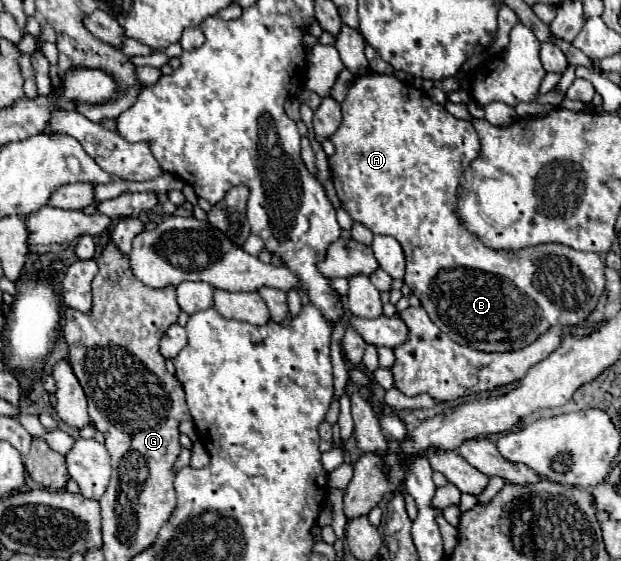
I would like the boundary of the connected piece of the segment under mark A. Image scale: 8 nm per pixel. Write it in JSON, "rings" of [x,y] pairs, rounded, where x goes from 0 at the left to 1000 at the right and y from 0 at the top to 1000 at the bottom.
{"rings":[[[593,130],[576,137],[564,159],[560,169],[551,184],[551,219],[541,230],[541,237],[531,244],[531,251],[541,262],[541,273],[528,283],[531,287],[531,301],[535,301],[535,319],[538,319],[538,337],[544,344],[544,355],[551,358],[551,369],[564,380],[564,387],[583,401],[589,401],[602,419],[628,419],[634,422],[644,437],[647,447],[654,455],[654,490],[651,490],[651,504],[660,512],[660,519],[676,533],[680,547],[686,551],[686,558],[692,561],[696,576],[715,590],[718,597],[725,597],[734,611],[741,615],[754,615],[760,619],[760,611],[767,611],[767,604],[760,604],[760,590],[741,590],[741,476],[754,476],[754,483],[779,483],[779,490],[818,490],[818,497],[831,497],[831,515],[815,529],[815,619],[818,626],[824,622],[841,622],[844,619],[844,604],[857,604],[863,608],[866,597],[873,597],[879,586],[886,586],[889,579],[928,579],[937,576],[963,544],[963,533],[973,522],[973,469],[966,462],[963,451],[940,451],[940,447],[928,447],[921,440],[911,437],[899,437],[899,433],[879,433],[879,437],[863,437],[863,440],[847,440],[847,444],[831,444],[831,447],[799,447],[783,440],[763,415],[757,415],[747,401],[747,394],[738,387],[734,380],[734,362],[738,362],[738,326],[741,326],[741,312],[757,298],[757,291],[770,280],[773,273],[773,251],[767,241],[767,230],[757,216],[741,216],[734,209],[728,209],[712,187],[699,184],[696,176],[689,176],[686,169],[680,169],[680,162],[673,162],[670,155],[651,152],[644,148],[634,134],[612,134],[612,130]]]}

